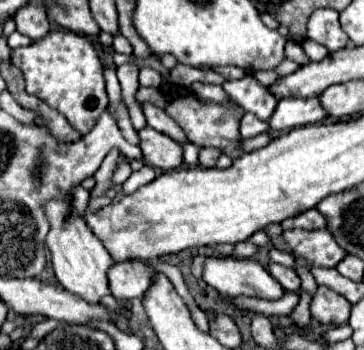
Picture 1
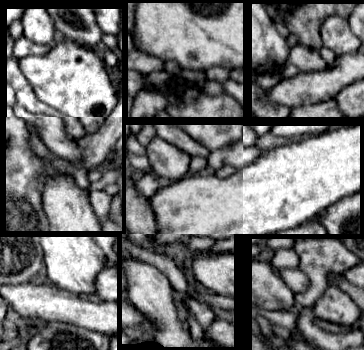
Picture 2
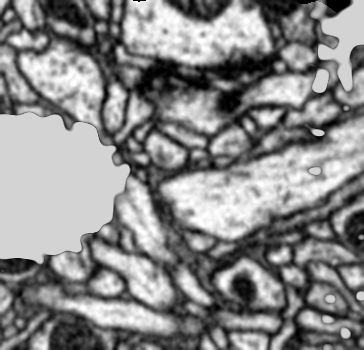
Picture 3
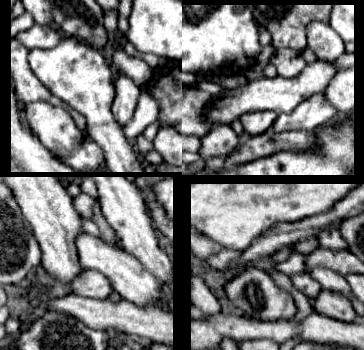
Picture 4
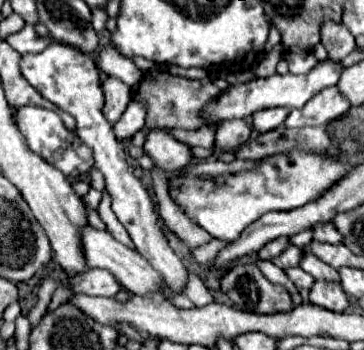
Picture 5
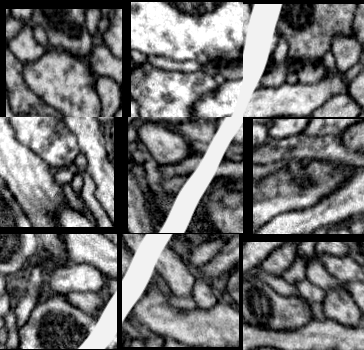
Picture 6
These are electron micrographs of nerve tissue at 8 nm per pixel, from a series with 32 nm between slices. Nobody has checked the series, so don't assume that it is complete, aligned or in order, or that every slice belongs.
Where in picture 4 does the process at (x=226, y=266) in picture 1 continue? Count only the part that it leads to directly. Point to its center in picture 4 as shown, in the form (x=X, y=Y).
(x=254, y=291)

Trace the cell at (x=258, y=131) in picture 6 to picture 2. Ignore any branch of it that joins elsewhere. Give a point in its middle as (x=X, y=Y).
(x=241, y=155)

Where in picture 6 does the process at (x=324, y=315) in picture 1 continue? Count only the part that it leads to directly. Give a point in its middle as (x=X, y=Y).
(x=340, y=306)

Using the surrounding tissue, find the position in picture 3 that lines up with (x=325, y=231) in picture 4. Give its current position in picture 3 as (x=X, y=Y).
(x=317, y=223)

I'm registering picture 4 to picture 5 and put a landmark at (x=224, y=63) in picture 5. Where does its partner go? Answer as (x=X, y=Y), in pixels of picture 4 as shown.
(x=213, y=67)

